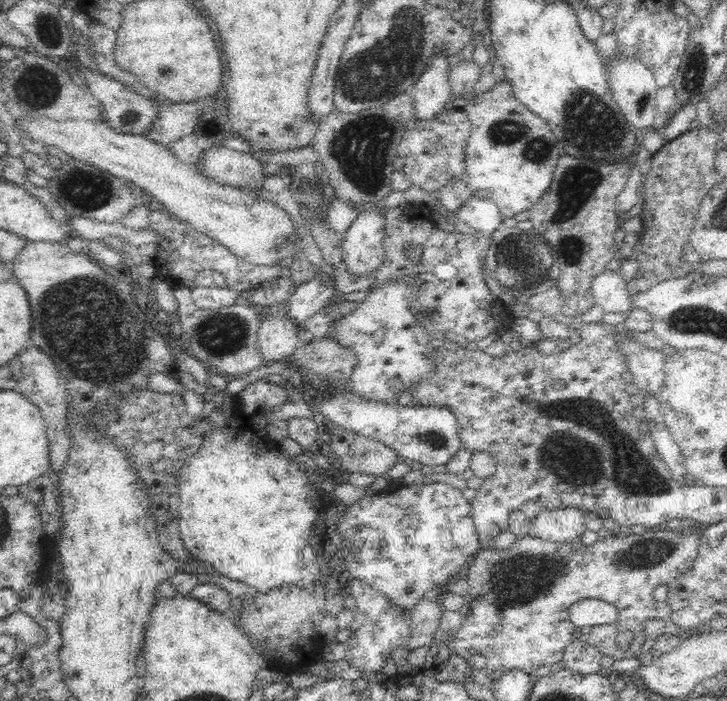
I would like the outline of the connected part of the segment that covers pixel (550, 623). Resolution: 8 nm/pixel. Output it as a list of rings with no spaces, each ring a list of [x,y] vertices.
[[[687,524],[682,531],[661,527],[647,531],[634,529],[626,534],[613,530],[611,535],[604,538],[589,537],[577,548],[572,548],[570,543],[545,541],[529,534],[516,538],[508,549],[483,547],[466,564],[463,571],[470,584],[470,594],[454,601],[462,615],[461,626],[452,637],[436,640],[435,647],[440,647],[445,653],[466,661],[474,654],[482,654],[487,659],[485,670],[493,680],[500,679],[510,670],[522,670],[530,675],[542,666],[559,667],[563,661],[564,649],[576,638],[588,645],[594,645],[604,657],[610,656],[618,661],[641,655],[641,661],[645,661],[648,653],[645,645],[650,642],[642,628],[642,622],[622,622],[578,629],[573,627],[568,618],[568,608],[584,598],[608,602],[616,606],[620,612],[648,608],[655,602],[654,588],[668,585],[671,580],[690,570],[698,556],[701,534],[702,527],[696,528]]]

